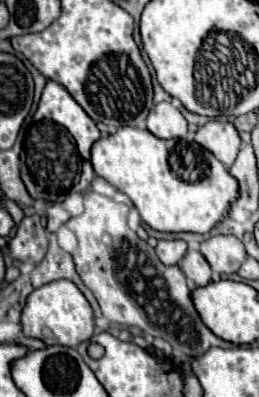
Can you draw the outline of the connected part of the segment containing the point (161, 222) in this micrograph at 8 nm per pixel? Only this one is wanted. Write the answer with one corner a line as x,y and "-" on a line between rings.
120,127
116,133
98,139
92,145
90,159
94,159
94,171
102,179
106,179
110,185
114,185
118,191
126,193
130,201
136,205
140,217
144,223
148,223
156,231
168,231
168,233
180,233
180,231
192,231
192,233
208,233
216,223
222,221
226,215
234,191
228,191
224,187
232,187
230,179
224,181
212,181
206,183
206,173
228,173
224,165
208,151
202,151
198,147
192,149
190,143
180,139
158,139
148,129
136,129
136,127

